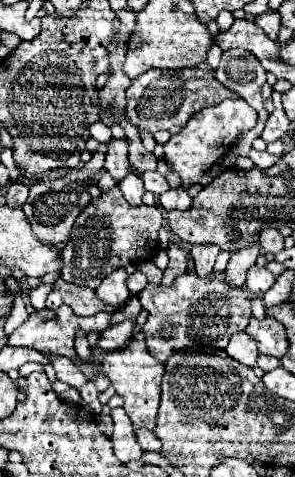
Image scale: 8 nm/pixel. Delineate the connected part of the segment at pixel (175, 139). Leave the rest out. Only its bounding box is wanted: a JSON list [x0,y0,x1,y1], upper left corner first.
[164,99,258,187]

